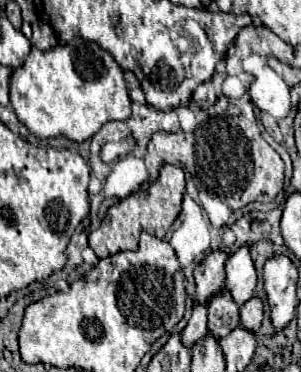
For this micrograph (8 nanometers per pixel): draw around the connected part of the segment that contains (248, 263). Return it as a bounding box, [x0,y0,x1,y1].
[225,248,257,306]

